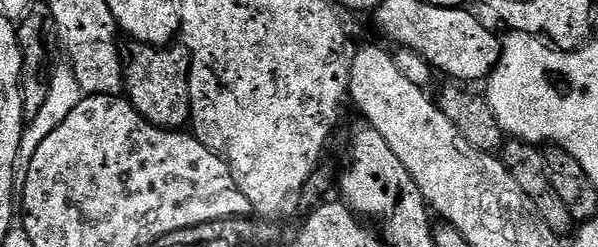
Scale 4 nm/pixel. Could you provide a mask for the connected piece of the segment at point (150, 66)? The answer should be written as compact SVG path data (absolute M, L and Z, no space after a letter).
M132 41L122 55L123 87L127 101L137 108L145 120L163 130L178 130L191 121L191 97L189 76L191 60L187 47L182 44L150 46L144 42Z

